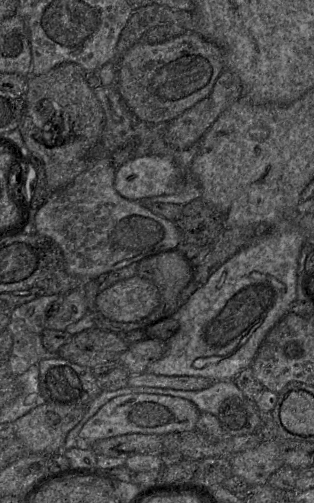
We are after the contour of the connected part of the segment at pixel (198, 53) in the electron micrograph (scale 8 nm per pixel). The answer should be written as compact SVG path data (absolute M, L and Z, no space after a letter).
M185 32L161 43L139 41L134 44L116 68L114 87L138 119L149 124L158 124L172 121L206 98L224 69L222 52L215 44L197 33Z

